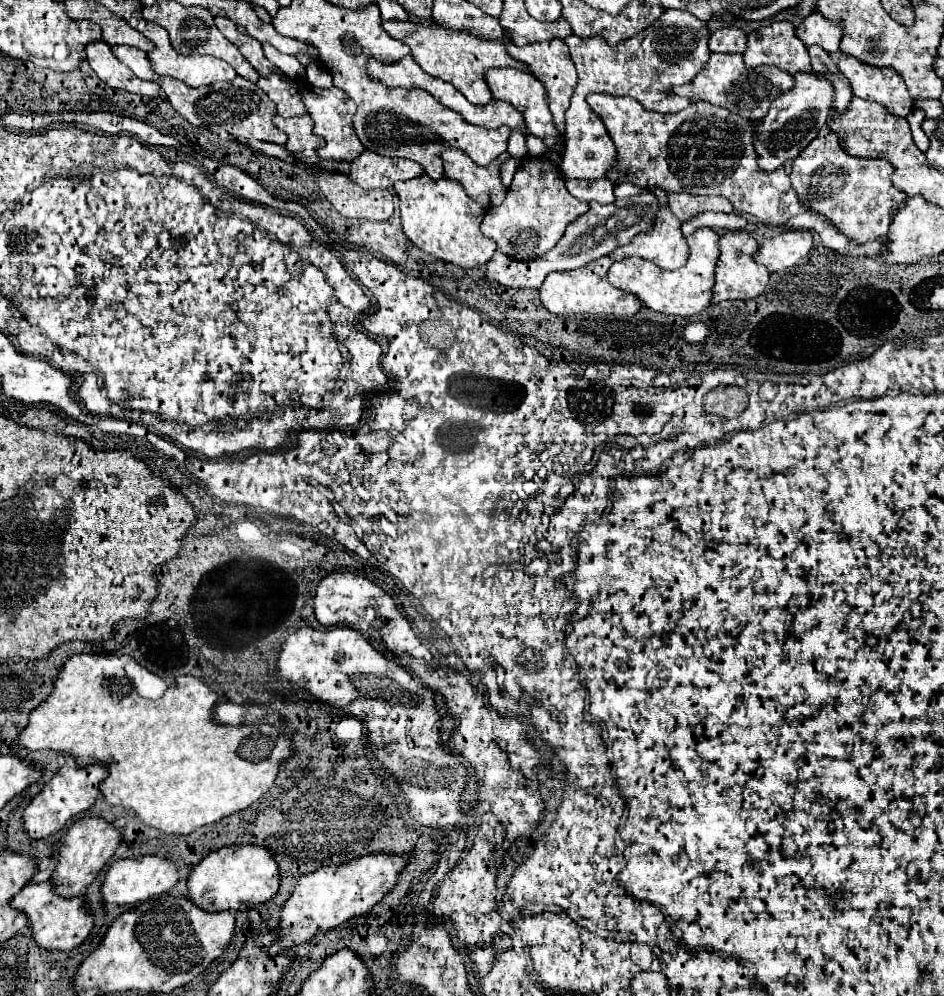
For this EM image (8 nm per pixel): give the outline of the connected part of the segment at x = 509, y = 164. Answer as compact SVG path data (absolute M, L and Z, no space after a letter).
M510 157L509 159L507 159L502 167L501 167L501 171L500 171L500 176L502 179L502 183L506 188L509 188L509 186L511 185L513 176L516 172L516 170L519 167L519 162L518 160Z

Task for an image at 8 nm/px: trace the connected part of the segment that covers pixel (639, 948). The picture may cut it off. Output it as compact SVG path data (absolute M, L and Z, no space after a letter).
M633 944L629 946L629 958L637 964L641 970L649 970L653 955L649 946L644 944Z

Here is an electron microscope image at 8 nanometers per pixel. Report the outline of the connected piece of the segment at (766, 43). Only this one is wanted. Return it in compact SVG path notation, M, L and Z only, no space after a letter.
M787 20L773 22L757 32L751 32L747 40L747 50L743 52L743 60L751 68L759 64L769 64L787 70L789 74L811 74L809 52L795 36L793 24Z

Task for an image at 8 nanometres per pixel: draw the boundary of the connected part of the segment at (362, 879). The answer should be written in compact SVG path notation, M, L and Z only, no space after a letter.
M375 852L375 854L365 854L363 858L355 858L353 862L319 868L307 876L301 876L297 880L291 898L285 902L281 910L281 926L279 926L281 944L283 946L287 944L287 948L303 944L305 940L313 938L315 932L333 930L339 924L347 922L349 918L369 912L377 902L383 900L387 892L393 890L407 862L409 854Z

